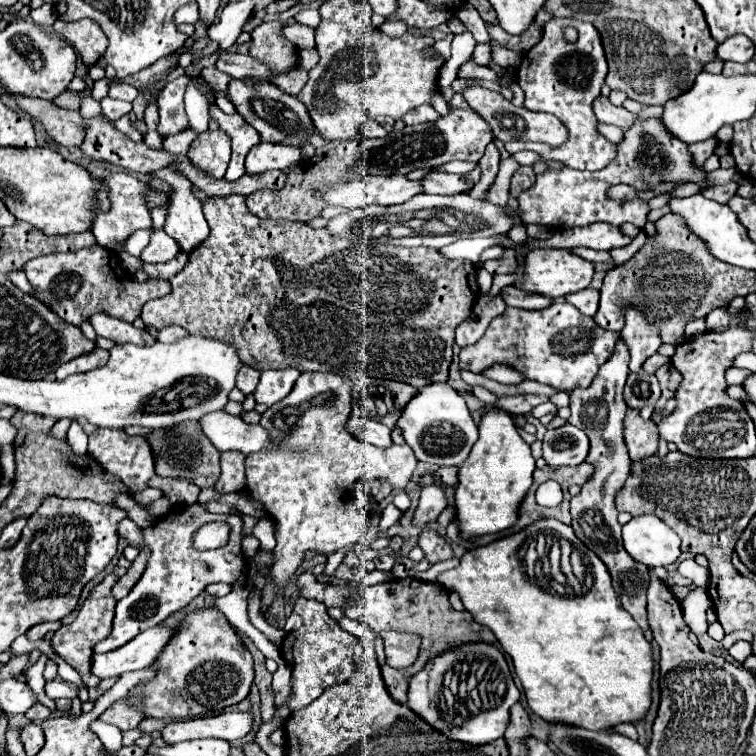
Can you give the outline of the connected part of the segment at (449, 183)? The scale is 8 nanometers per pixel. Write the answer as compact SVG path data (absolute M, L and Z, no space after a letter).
M429 172L421 178L421 186L427 194L461 194L465 188L473 188L471 182L467 182L459 174L445 174L445 172Z

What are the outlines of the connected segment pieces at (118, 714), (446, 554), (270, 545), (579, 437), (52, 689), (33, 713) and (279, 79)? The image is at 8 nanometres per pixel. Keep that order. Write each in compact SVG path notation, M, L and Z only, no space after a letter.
M117 700L115 704L111 704L111 706L99 716L99 720L105 720L107 724L117 726L121 732L137 728L137 724L139 724L143 718L145 718L145 716L143 716L141 712L135 712L133 708L129 708L125 700Z
M425 528L419 536L419 546L421 550L425 552L425 560L435 564L435 562L441 562L441 560L447 560L453 556L453 550L451 550L451 544L447 540L443 540L439 536L437 530L431 530L431 528Z
M263 516L263 518L255 518L255 528L253 528L253 536L259 538L261 542L261 548L263 550L273 550L275 548L275 530L273 530L273 522Z
M565 424L561 428L545 432L543 458L549 466L577 466L585 460L587 450L587 434L573 424Z
M57 680L47 682L45 688L47 688L47 696L53 698L53 700L57 700L57 698L75 698L77 696L77 688L75 686L63 684L63 682L57 682Z
M37 702L33 708L29 708L29 710L25 712L25 716L27 716L29 720L33 720L33 722L37 722L37 720L47 720L47 718L51 716L51 710L49 710L45 704Z
M297 66L297 68L289 70L287 74L275 76L275 78L273 78L273 84L279 86L283 92L297 96L297 94L303 90L303 86L307 84L307 70L301 68L301 66Z

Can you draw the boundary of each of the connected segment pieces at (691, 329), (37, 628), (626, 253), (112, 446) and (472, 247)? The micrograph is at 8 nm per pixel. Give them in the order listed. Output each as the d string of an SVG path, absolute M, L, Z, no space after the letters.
M697 318L693 322L687 324L687 330L685 330L685 338L695 338L699 334L705 332L705 318Z
M45 622L45 624L35 624L33 628L29 628L29 632L25 634L29 640L41 640L47 632L55 632L55 630L59 630L63 624L61 622Z
M640 232L628 246L613 249L608 252L617 264L622 264L623 262L629 260L633 254L641 248L641 246L645 243L645 240L645 233Z
M99 428L93 434L89 434L89 454L101 464L103 470L117 476L129 494L141 492L141 488L147 486L147 480L155 476L155 460L153 460L153 448L149 440L143 436L129 436L123 430L105 430Z
M496 237L489 238L463 238L463 240L457 240L445 248L441 248L441 252L447 256L447 258L465 258L469 260L471 264L475 264L477 268L481 268L481 254L485 248L497 244L498 239Z

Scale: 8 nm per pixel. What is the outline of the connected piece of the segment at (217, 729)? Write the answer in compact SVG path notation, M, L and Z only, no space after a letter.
M223 712L211 718L195 718L183 722L169 722L161 736L167 744L177 744L197 738L221 738L227 742L243 738L251 730L251 714L247 712Z

